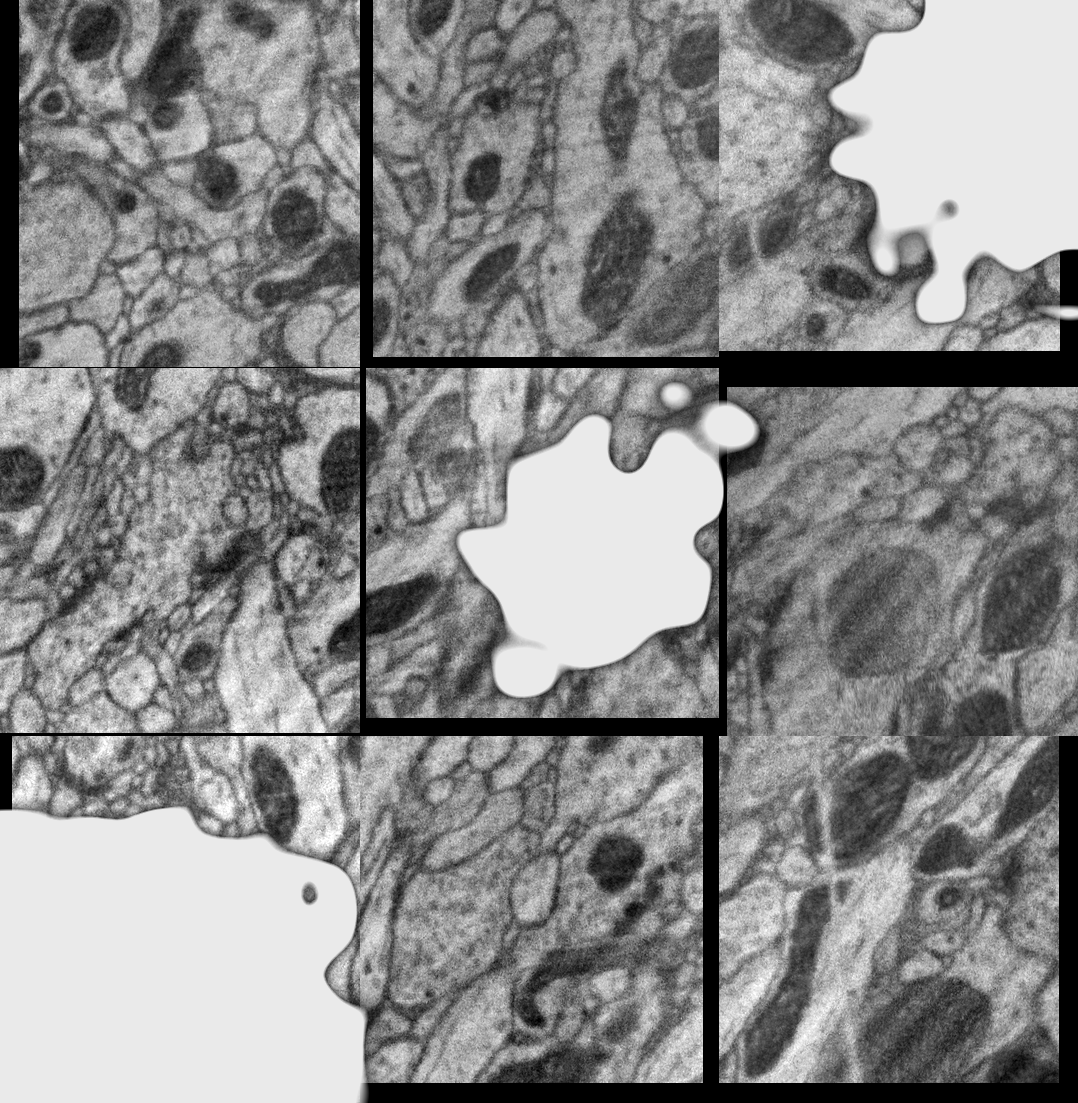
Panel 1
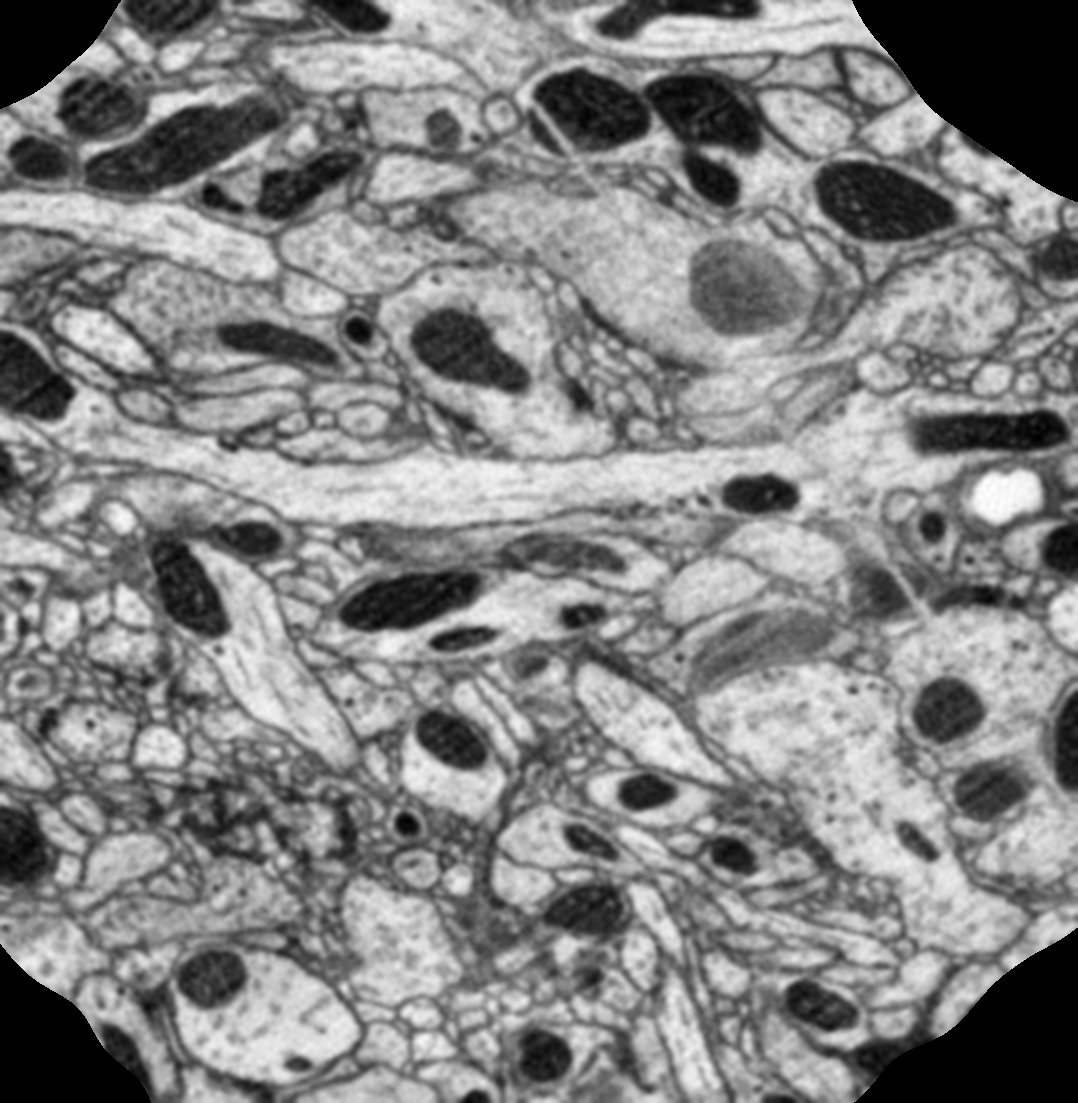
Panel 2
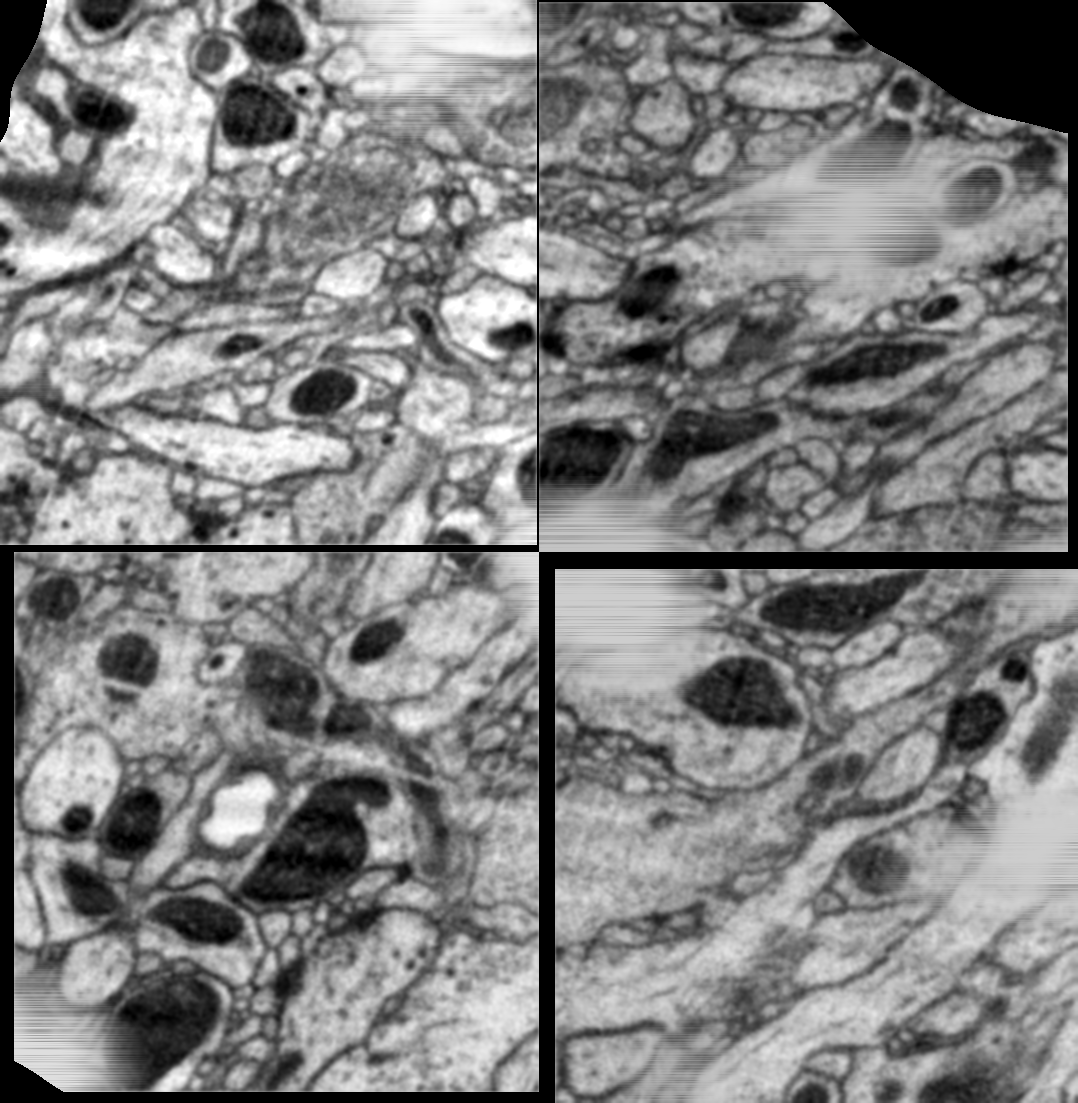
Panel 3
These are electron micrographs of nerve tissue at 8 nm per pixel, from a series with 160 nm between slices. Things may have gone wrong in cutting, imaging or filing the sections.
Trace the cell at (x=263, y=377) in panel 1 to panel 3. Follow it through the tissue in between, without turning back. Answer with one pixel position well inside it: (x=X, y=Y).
(x=418, y=217)

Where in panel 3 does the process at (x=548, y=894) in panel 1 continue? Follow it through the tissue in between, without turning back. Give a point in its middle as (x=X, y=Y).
(x=860, y=648)

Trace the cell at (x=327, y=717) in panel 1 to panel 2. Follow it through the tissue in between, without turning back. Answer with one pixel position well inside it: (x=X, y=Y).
(x=323, y=595)

